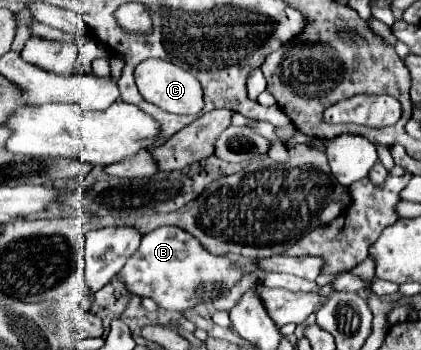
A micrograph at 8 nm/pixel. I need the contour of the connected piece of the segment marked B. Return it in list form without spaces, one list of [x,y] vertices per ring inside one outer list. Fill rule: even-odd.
[[[161,226],[149,234],[143,234],[137,252],[127,260],[117,278],[131,294],[149,296],[161,308],[185,312],[199,302],[213,302],[227,294],[231,286],[239,282],[227,282],[225,278],[243,278],[245,272],[227,256],[215,256],[201,246],[195,236],[183,232],[177,226]]]

